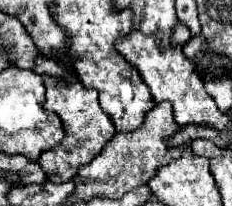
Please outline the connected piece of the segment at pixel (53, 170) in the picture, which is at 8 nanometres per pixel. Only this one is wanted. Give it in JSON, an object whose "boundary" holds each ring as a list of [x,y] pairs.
{"boundary":[[[38,53],[38,57],[34,59],[32,71],[36,71],[38,75],[44,77],[44,85],[46,85],[44,107],[54,111],[62,119],[64,133],[66,133],[62,143],[56,149],[44,151],[38,157],[38,163],[50,181],[64,183],[76,175],[80,165],[86,165],[102,151],[102,147],[116,135],[116,129],[114,129],[114,123],[110,121],[110,117],[98,105],[98,91],[86,89],[78,81],[74,69],[72,67],[66,69],[66,65],[62,65],[62,59],[56,53],[52,53],[50,57],[44,57],[42,53]]]}

